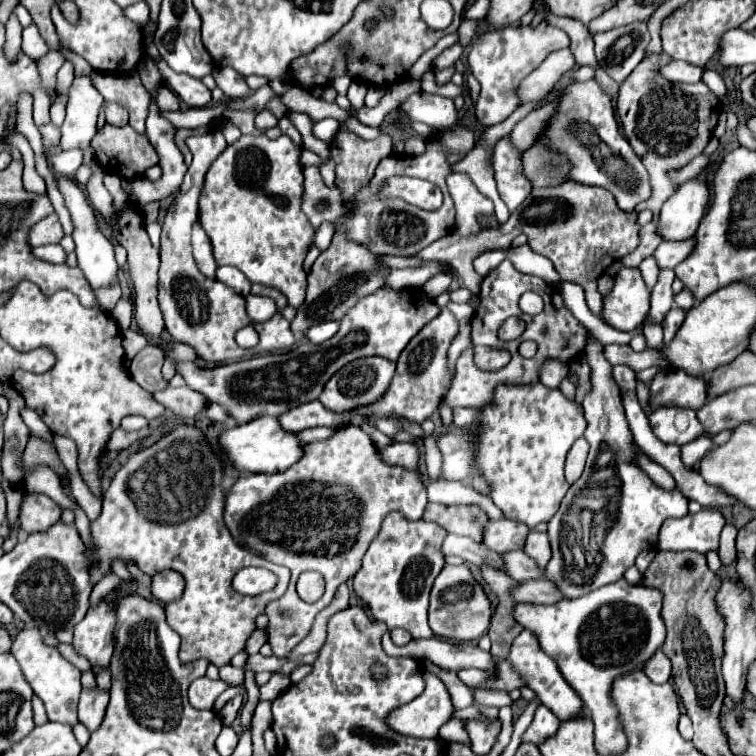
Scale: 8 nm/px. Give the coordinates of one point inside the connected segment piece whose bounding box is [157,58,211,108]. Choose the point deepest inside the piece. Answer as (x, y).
(192, 91)

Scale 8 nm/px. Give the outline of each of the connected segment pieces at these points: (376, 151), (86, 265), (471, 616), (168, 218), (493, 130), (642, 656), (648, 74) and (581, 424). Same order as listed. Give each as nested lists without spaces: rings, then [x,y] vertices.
[[[339,130],[331,142],[331,158],[337,164],[337,186],[345,196],[353,196],[369,182],[381,158],[393,152],[393,142],[387,134],[375,140],[363,140],[355,134]]]
[[[55,174],[53,178],[57,182],[59,192],[63,194],[65,206],[67,206],[67,210],[71,214],[71,220],[73,220],[73,226],[75,226],[73,240],[75,240],[75,252],[77,252],[77,266],[81,268],[81,272],[85,274],[85,278],[89,280],[89,284],[93,288],[101,288],[101,286],[111,284],[119,274],[119,268],[117,268],[117,262],[115,262],[115,256],[113,256],[113,244],[111,244],[111,240],[105,238],[103,230],[99,228],[97,216],[95,216],[93,208],[89,206],[89,200],[87,200],[85,192],[77,186],[77,182],[73,178],[67,178],[67,176],[61,176],[61,174]]]
[[[445,566],[435,578],[431,600],[429,600],[429,626],[439,638],[471,642],[483,636],[489,628],[493,616],[493,608],[483,592],[483,588],[475,582],[471,572],[461,566]]]
[[[209,132],[203,136],[189,136],[185,140],[193,154],[193,162],[185,174],[185,180],[169,206],[163,220],[161,234],[161,266],[159,266],[159,306],[165,318],[165,330],[175,342],[187,344],[195,350],[197,358],[205,362],[235,362],[251,358],[257,354],[269,354],[287,346],[293,346],[297,338],[289,330],[289,322],[277,312],[271,320],[255,324],[259,334],[259,344],[253,348],[239,348],[235,342],[237,330],[249,326],[249,316],[245,314],[245,298],[221,284],[215,278],[207,278],[197,270],[197,264],[191,254],[191,230],[197,222],[197,194],[201,194],[201,180],[205,170],[211,166],[213,158],[225,150],[227,142],[221,132]]]
[[[523,104],[523,106],[519,106],[507,120],[503,120],[501,124],[495,124],[495,126],[487,128],[487,130],[483,132],[483,136],[481,136],[479,146],[475,146],[461,162],[451,166],[453,172],[466,173],[477,186],[478,190],[492,200],[495,218],[497,218],[499,224],[507,222],[509,210],[507,210],[507,206],[501,202],[497,191],[491,162],[493,148],[495,148],[495,144],[497,144],[503,136],[507,136],[507,134],[513,130],[513,126],[515,126],[521,118],[525,118],[525,116],[531,112],[531,108],[533,108],[533,104]]]
[[[619,580],[575,600],[513,606],[513,620],[537,636],[541,650],[557,662],[565,682],[569,682],[589,710],[595,722],[595,746],[599,754],[619,754],[627,746],[609,690],[617,676],[639,668],[661,648],[665,640],[661,600],[663,594],[657,588],[631,586],[627,580]]]
[[[669,56],[643,60],[631,76],[621,84],[617,98],[617,114],[625,136],[637,156],[643,160],[651,176],[653,196],[641,202],[635,210],[651,210],[657,214],[663,202],[675,192],[675,186],[667,180],[667,172],[681,168],[703,152],[721,114],[721,100],[703,84],[675,84],[657,74],[661,64],[667,64]]]
[[[541,382],[533,384],[499,384],[495,386],[493,398],[483,408],[477,408],[475,430],[475,474],[487,480],[491,486],[489,498],[503,512],[505,518],[527,524],[529,528],[539,522],[549,522],[557,512],[561,498],[565,496],[569,484],[563,476],[563,462],[571,444],[583,436],[587,420],[583,416],[583,406],[567,398],[559,388],[551,390]]]

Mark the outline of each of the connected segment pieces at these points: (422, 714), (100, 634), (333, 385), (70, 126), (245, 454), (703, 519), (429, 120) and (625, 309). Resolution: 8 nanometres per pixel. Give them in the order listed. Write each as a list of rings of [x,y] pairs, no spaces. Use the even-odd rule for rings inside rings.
[[[429,670],[423,678],[427,684],[423,694],[387,714],[389,730],[411,738],[435,738],[437,730],[451,718],[453,704],[443,682]]]
[[[115,596],[103,598],[87,616],[75,626],[73,648],[79,656],[85,656],[93,668],[109,668],[113,654],[113,614],[109,614],[109,602]]]
[[[361,358],[357,362],[351,362],[349,366],[341,368],[325,386],[323,394],[319,396],[321,404],[333,412],[351,412],[361,406],[369,406],[385,396],[391,380],[395,376],[395,362],[389,362],[385,358]]]
[[[77,76],[69,88],[67,116],[61,126],[61,148],[87,150],[97,132],[97,114],[103,106],[99,90],[89,76]]]
[[[261,416],[247,424],[223,430],[219,436],[219,446],[235,470],[247,470],[247,472],[263,472],[263,474],[281,472],[287,470],[293,462],[297,462],[297,458],[301,458],[299,440],[291,432],[281,430],[277,418],[271,416]]]
[[[703,508],[683,518],[667,518],[659,532],[659,550],[695,550],[703,554],[717,550],[723,526],[725,518],[715,508]]]
[[[427,92],[411,94],[405,104],[401,104],[405,112],[417,122],[425,122],[431,128],[451,128],[457,124],[457,110],[453,106],[453,100],[443,96],[433,96]]]
[[[621,268],[615,276],[615,284],[609,290],[607,296],[603,296],[603,310],[601,320],[617,330],[631,332],[637,326],[641,326],[641,318],[649,312],[649,290],[645,288],[645,282],[641,278],[639,268]]]

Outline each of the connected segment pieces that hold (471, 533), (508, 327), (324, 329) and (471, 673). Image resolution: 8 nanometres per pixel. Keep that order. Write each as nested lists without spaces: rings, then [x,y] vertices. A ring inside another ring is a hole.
[[[427,504],[423,512],[423,520],[441,524],[447,532],[457,536],[469,536],[475,542],[481,542],[483,524],[489,520],[485,510],[477,504],[471,506],[441,506],[441,504]]]
[[[507,318],[505,324],[503,324],[501,330],[499,330],[499,338],[511,340],[511,338],[521,336],[523,330],[525,330],[525,326],[523,326],[523,322],[519,322],[519,318]]]
[[[337,322],[317,324],[317,326],[313,326],[313,328],[307,332],[307,338],[309,338],[313,344],[321,344],[321,342],[329,340],[331,336],[335,336],[337,330],[339,330],[339,324],[337,324]]]
[[[477,668],[461,670],[457,676],[459,676],[467,686],[479,686],[479,684],[487,682],[487,678],[491,678],[489,672],[485,672],[485,670],[477,670]]]

